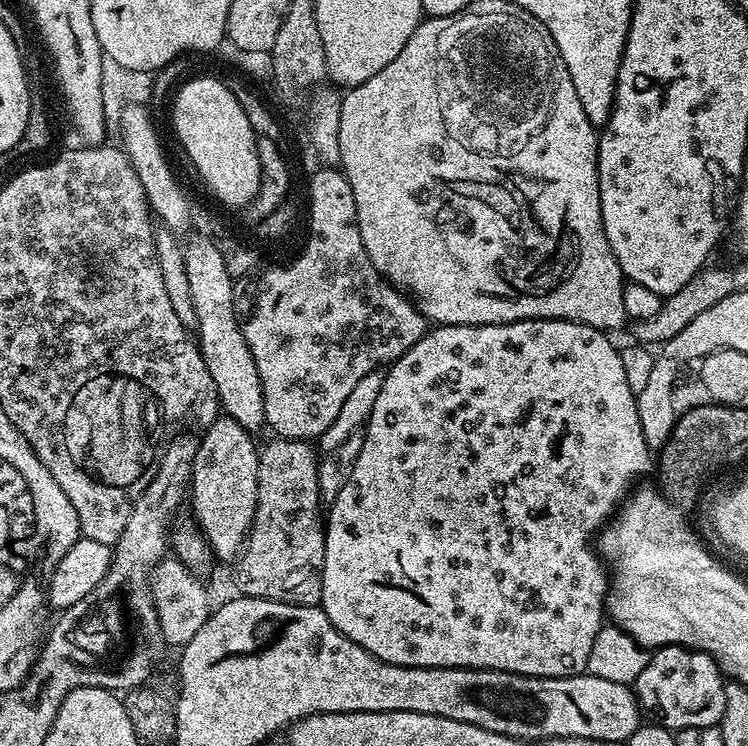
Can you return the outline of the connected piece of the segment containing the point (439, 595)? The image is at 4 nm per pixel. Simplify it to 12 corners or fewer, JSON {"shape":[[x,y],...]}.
{"shape":[[620,348],[387,365],[319,607],[394,666],[587,673],[653,453]]}

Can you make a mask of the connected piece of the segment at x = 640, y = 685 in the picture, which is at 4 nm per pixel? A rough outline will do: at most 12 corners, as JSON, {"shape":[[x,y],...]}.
{"shape":[[657,648],[634,691],[673,730],[719,725],[726,677],[715,659]]}

